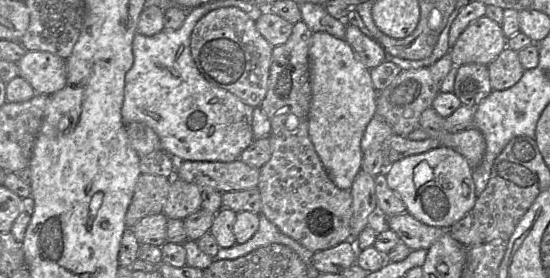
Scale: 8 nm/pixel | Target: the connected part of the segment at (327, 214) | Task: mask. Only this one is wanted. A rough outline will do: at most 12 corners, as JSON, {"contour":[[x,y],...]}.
{"contour":[[313,32],[273,47],[261,213],[312,252],[351,240],[352,195],[309,136]]}

